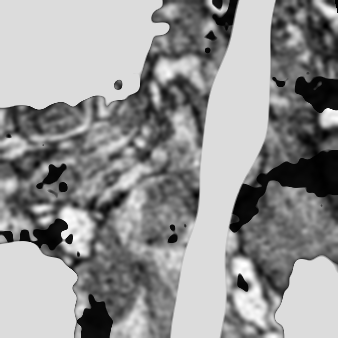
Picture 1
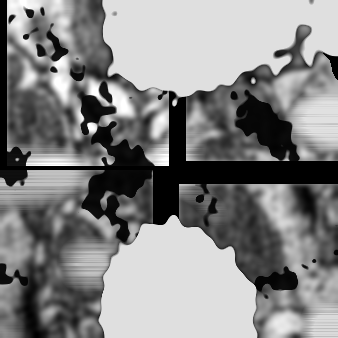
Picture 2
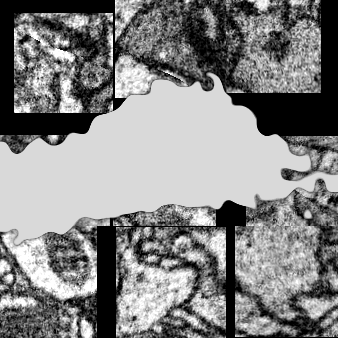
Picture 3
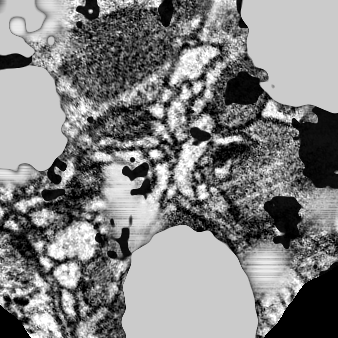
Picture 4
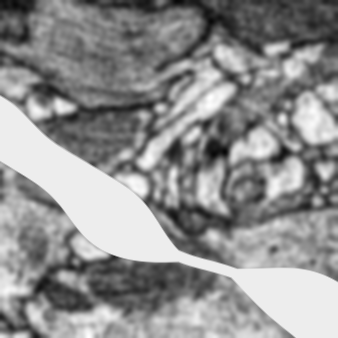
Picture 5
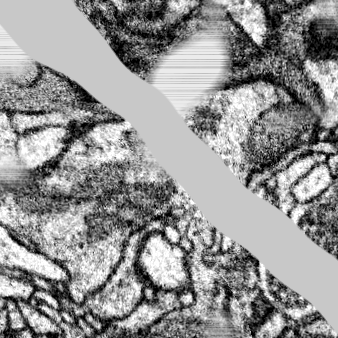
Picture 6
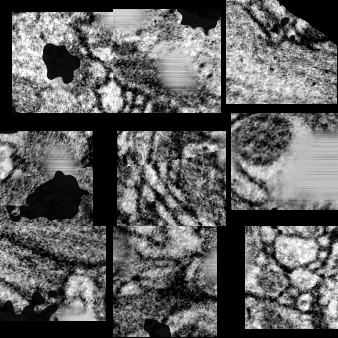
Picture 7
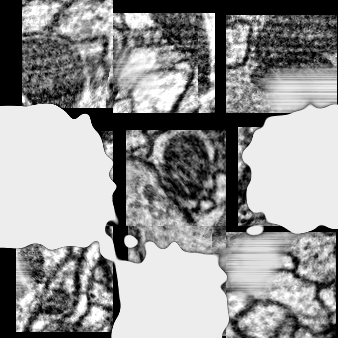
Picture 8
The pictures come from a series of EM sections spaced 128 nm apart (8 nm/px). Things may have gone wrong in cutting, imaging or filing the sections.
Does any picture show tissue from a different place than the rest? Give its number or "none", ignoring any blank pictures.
8

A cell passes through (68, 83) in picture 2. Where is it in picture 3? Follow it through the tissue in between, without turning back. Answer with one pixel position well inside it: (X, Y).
(146, 296)

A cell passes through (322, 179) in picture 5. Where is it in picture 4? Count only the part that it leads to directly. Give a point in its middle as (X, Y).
(41, 216)

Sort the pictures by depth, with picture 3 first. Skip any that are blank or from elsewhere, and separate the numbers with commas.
3, 6, 1, 7, 5, 4, 2

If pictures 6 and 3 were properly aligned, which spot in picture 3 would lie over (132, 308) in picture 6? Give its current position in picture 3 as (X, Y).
(219, 324)

